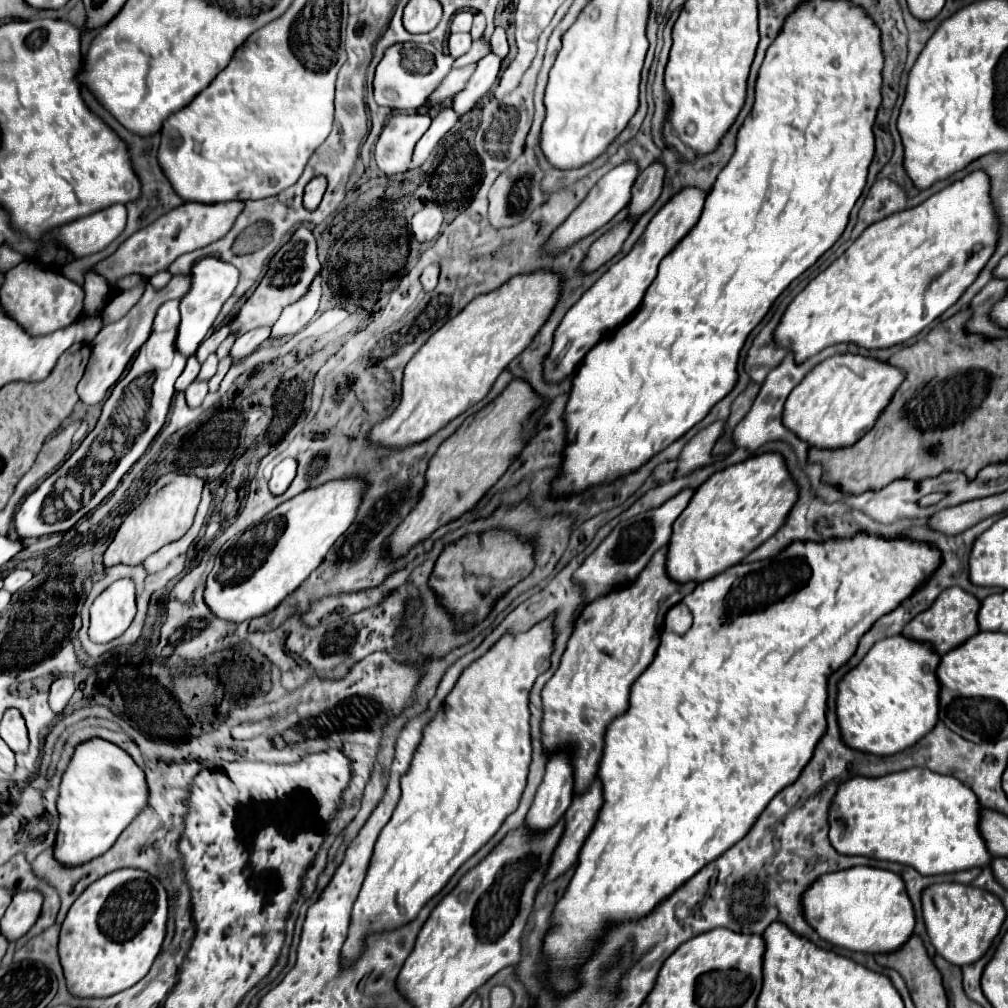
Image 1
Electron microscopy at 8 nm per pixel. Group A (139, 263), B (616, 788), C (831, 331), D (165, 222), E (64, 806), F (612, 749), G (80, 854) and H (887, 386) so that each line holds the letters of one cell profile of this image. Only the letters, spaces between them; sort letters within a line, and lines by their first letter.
A D
B F
C
E G
H

